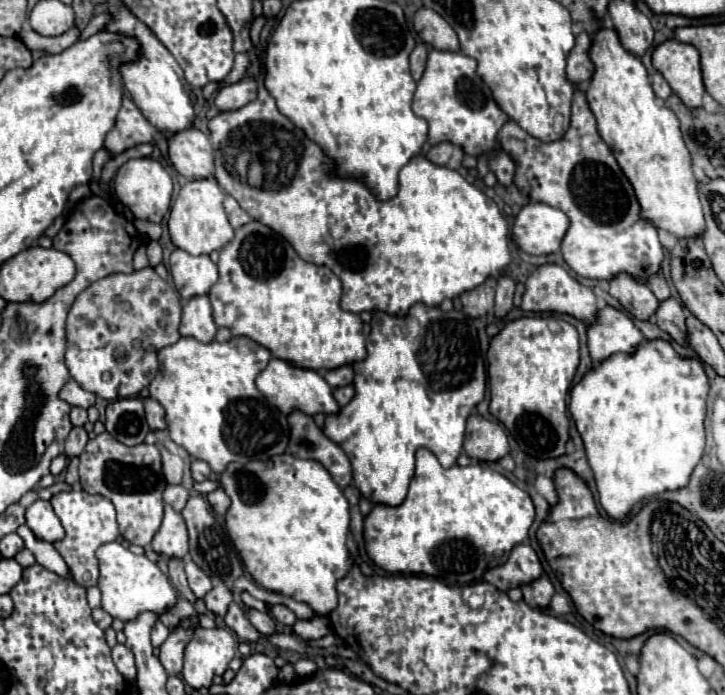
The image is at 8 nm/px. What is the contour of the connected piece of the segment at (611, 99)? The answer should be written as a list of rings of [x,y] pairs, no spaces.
[[[601,28],[593,42],[595,46],[591,46],[591,58],[595,58],[595,74],[591,78],[591,86],[587,88],[587,102],[597,118],[601,138],[607,142],[607,146],[611,146],[615,160],[619,162],[621,170],[635,190],[641,206],[641,218],[649,220],[657,228],[667,230],[679,240],[701,238],[705,232],[705,218],[699,200],[699,182],[691,172],[691,154],[679,134],[679,120],[669,108],[657,104],[651,80],[641,58],[629,54],[621,46],[619,36],[613,28]]]

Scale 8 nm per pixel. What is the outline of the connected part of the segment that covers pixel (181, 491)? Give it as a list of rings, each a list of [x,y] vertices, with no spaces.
[[[167,486],[163,492],[163,502],[173,506],[177,512],[181,512],[185,508],[189,496],[191,496],[191,492],[183,486]]]

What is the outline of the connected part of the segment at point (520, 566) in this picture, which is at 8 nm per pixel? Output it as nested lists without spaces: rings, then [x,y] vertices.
[[[519,544],[511,550],[509,560],[503,566],[487,570],[483,580],[493,584],[501,592],[509,592],[511,588],[519,588],[523,584],[531,584],[539,580],[543,574],[543,566],[529,544]]]

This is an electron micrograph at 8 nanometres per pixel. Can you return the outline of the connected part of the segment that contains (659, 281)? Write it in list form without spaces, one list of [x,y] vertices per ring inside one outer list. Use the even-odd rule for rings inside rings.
[[[655,274],[655,278],[651,278],[651,282],[647,286],[651,288],[651,292],[655,294],[655,298],[659,302],[665,302],[667,298],[671,298],[671,290],[669,290],[669,286],[661,274]]]

